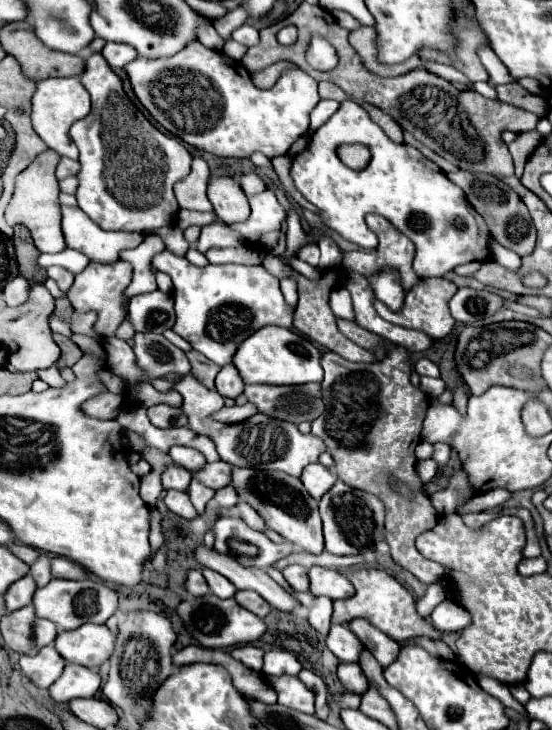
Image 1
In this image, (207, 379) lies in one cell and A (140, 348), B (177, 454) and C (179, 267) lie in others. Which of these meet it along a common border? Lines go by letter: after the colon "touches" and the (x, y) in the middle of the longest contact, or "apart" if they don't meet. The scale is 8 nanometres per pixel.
A: touches (189, 362)
B: apart
C: touches (207, 357)

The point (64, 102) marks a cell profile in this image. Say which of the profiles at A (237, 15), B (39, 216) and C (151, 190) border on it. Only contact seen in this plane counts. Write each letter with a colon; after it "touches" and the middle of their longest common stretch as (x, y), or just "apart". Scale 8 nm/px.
A: apart
B: touches (55, 151)
C: touches (81, 118)

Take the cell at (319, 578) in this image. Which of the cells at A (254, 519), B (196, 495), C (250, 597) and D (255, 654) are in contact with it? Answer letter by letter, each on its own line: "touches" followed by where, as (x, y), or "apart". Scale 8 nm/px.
A: apart
B: apart
C: apart
D: apart

